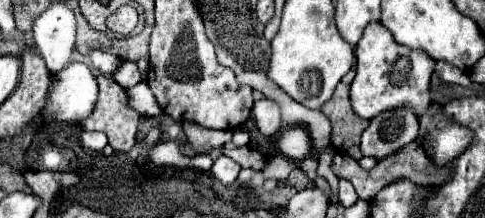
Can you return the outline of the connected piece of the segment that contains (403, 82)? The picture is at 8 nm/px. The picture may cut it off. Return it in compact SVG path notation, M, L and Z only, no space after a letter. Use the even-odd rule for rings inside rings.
M371 22L365 28L363 38L357 42L355 48L357 56L357 76L351 84L351 106L359 118L371 120L377 114L395 108L409 108L417 118L429 110L433 104L431 100L431 74L433 74L433 60L427 54L413 52L407 46L401 46L393 40L389 30L381 22ZM393 68L395 68L395 86L393 86Z

